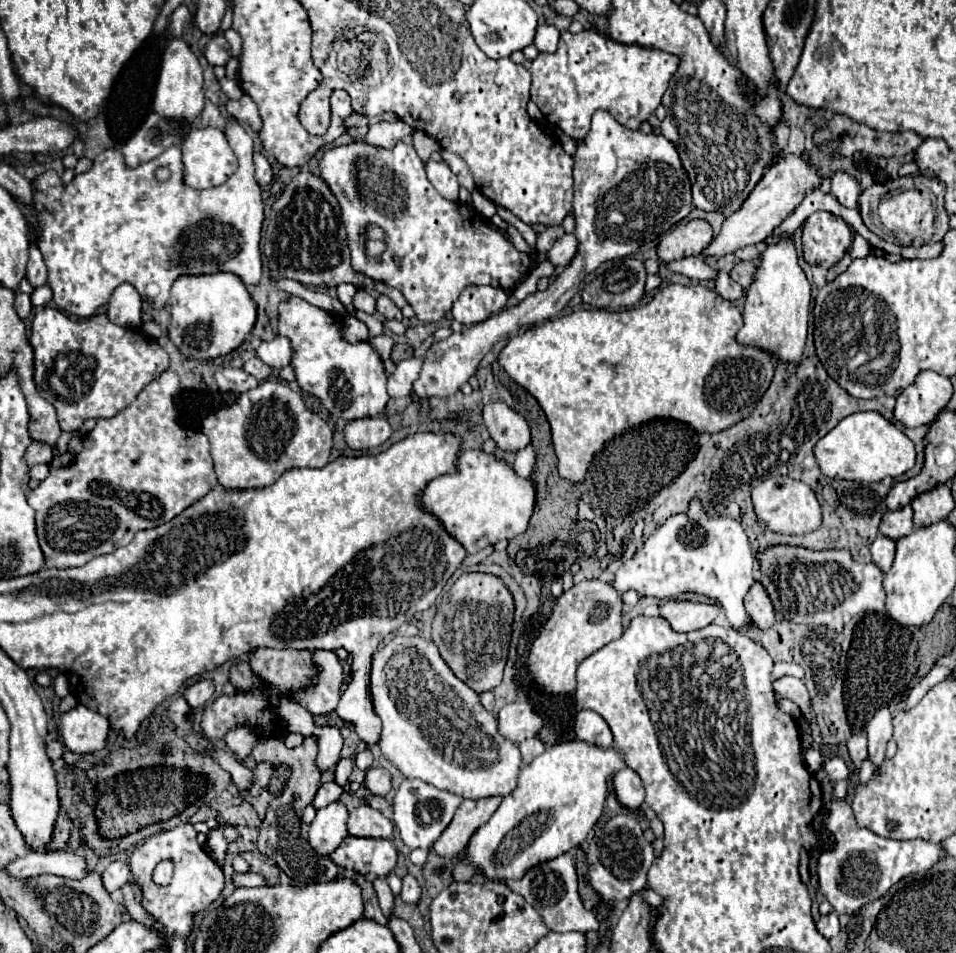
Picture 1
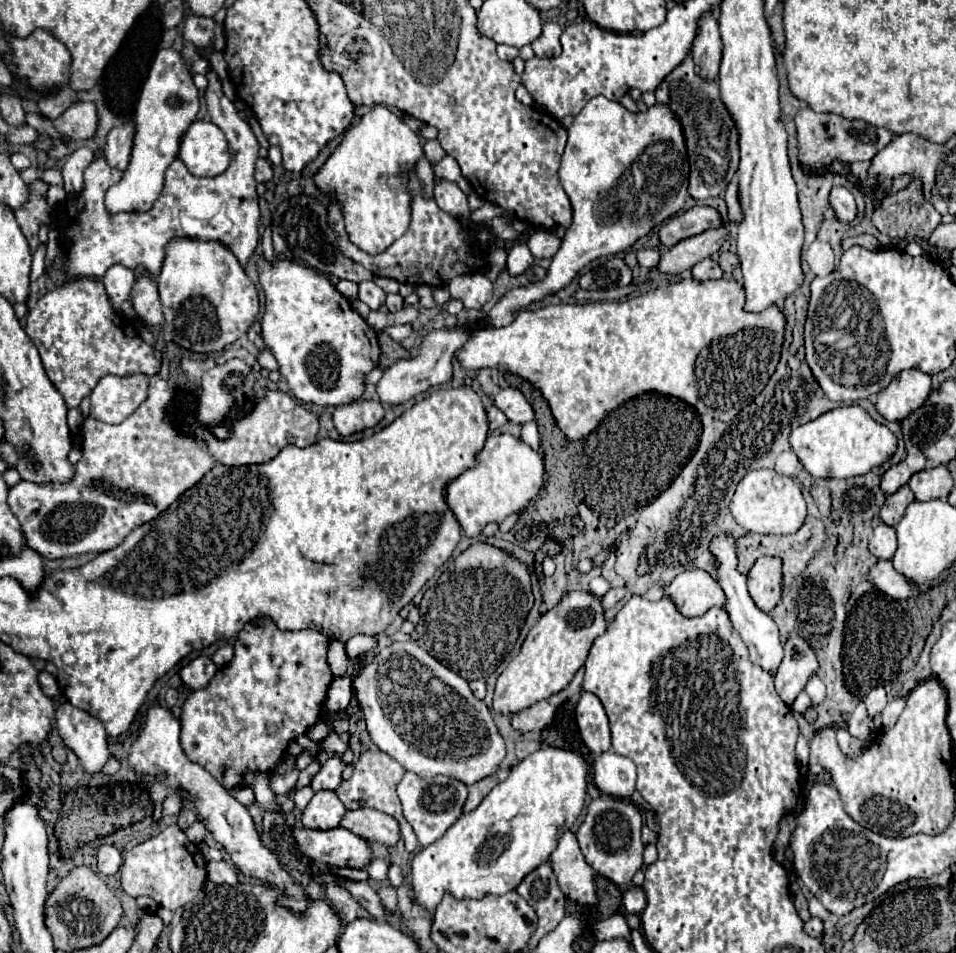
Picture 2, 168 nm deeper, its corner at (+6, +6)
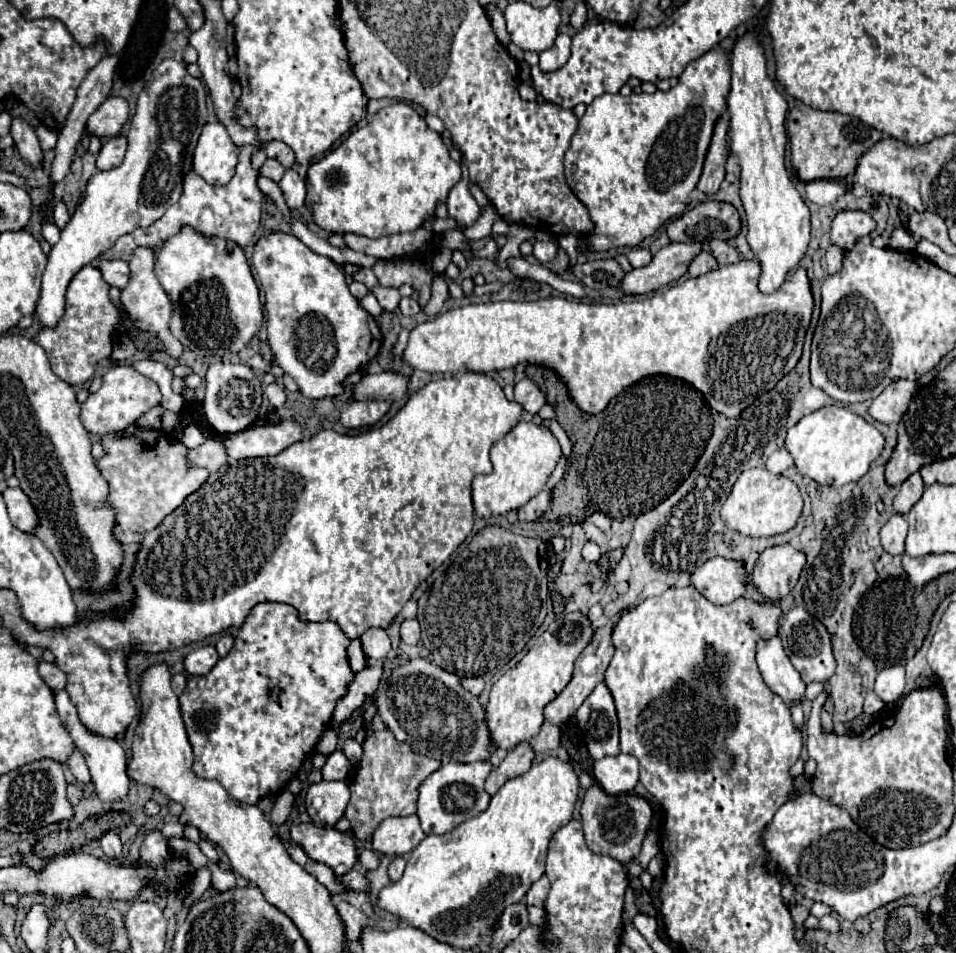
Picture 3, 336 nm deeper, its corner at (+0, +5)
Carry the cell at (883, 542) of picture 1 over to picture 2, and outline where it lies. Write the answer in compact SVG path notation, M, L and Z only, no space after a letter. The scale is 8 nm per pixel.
M879 524L871 536L869 542L869 550L873 556L877 556L879 560L891 560L895 550L897 550L897 536L895 536L895 528L887 526L887 524Z

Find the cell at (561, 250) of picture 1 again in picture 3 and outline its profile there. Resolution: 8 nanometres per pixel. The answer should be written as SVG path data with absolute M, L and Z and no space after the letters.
M537 241L535 243L535 249L533 249L533 255L541 261L541 263L549 263L557 253L557 243L553 241Z

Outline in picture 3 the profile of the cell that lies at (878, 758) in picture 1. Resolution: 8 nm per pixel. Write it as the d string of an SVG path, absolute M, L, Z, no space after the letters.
M893 665L879 671L877 681L875 681L875 695L883 703L891 705L903 697L903 687L905 687L905 667Z

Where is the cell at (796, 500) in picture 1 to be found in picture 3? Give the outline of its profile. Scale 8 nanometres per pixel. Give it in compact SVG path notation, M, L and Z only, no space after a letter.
M749 469L743 471L737 483L733 485L729 499L721 509L721 517L731 529L743 535L771 537L791 531L797 525L801 511L803 511L803 497L799 493L799 487L791 479L773 475L767 469Z

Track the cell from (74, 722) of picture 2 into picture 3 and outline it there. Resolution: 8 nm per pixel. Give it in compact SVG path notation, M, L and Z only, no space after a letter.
M59 691L55 695L55 703L57 703L57 713L59 713L59 719L63 723L63 727L69 731L73 743L75 743L75 749L79 749L87 761L87 767L89 767L89 773L91 773L91 779L93 779L93 785L95 785L95 791L97 795L103 799L103 801L117 801L117 799L123 799L129 791L129 777L125 773L127 769L127 759L125 759L125 751L121 749L121 745L115 741L115 739L107 739L103 735L97 735L97 733L91 733L79 719L77 715L77 709L75 705L69 701L67 693L65 691Z

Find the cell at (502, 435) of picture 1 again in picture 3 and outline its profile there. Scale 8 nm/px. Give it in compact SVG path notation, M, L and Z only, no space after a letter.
M523 379L515 383L515 403L519 403L523 411L535 415L545 405L545 395L539 391L539 387L533 381Z

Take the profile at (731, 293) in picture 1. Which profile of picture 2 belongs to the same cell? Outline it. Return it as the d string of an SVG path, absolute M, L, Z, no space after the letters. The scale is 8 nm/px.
M705 258L705 260L697 262L693 266L691 274L693 274L695 280L715 280L715 278L721 278L723 276L719 264L715 260L711 260L711 258Z

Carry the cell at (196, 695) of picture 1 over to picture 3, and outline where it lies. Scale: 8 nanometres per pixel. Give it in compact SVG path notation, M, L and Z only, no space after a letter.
M207 645L207 647L191 651L185 657L185 671L189 675L207 675L217 665L217 661L219 661L219 655L217 655L215 647Z

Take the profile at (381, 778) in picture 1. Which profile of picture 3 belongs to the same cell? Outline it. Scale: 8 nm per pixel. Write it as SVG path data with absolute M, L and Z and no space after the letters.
M387 729L367 737L363 743L361 769L355 775L355 779L349 783L351 801L345 813L347 819L351 821L355 837L361 841L371 841L371 835L381 821L381 815L413 815L417 785L439 767L441 767L439 761L431 757L415 755L409 745L397 743L391 731Z

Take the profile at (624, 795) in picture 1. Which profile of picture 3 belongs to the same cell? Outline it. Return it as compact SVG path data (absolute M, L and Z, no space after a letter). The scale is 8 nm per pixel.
M613 755L595 761L593 775L609 795L633 793L639 783L639 761L633 755Z

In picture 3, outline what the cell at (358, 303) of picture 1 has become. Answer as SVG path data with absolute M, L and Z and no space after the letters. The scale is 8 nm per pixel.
M377 285L375 289L371 289L371 293L377 297L379 305L385 309L385 311L393 311L399 301L401 301L401 295L397 289L391 289L391 287L383 287L383 285Z

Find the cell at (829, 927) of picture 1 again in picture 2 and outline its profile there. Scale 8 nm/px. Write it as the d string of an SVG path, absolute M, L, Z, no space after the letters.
M809 918L807 922L803 922L803 930L809 934L809 936L821 936L823 934L823 922L819 918Z

